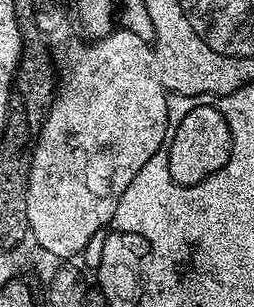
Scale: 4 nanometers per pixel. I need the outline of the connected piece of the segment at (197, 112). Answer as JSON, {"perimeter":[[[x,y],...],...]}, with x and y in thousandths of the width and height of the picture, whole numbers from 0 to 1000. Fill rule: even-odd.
{"perimeter":[[[866,303],[720,306],[709,329],[720,349],[701,365],[685,365],[685,355],[654,365],[646,450],[630,459],[630,492],[665,492],[673,534],[693,537],[693,580],[724,603],[724,616],[795,609],[811,583],[843,583],[843,570],[898,550],[913,511],[929,502],[937,466],[921,414],[906,414],[898,355],[874,349],[882,309]],[[748,453],[764,453],[764,466]]]}

